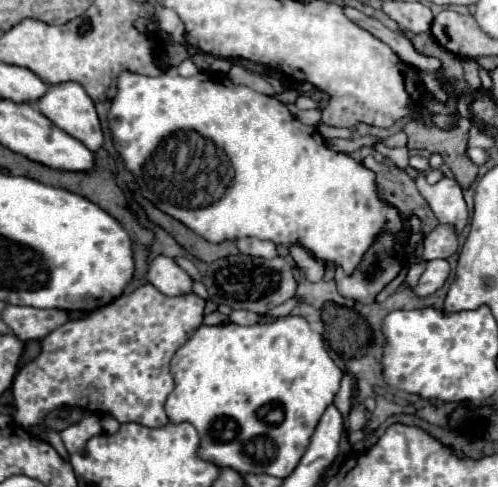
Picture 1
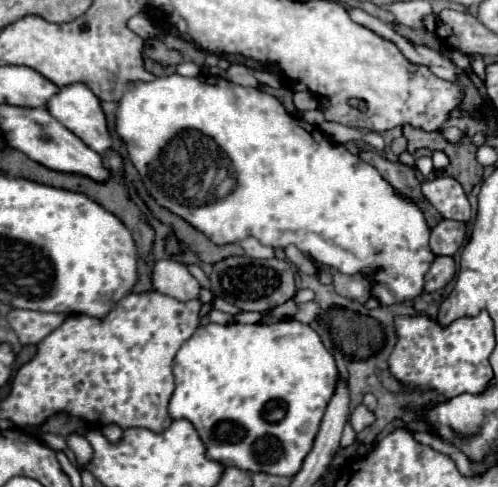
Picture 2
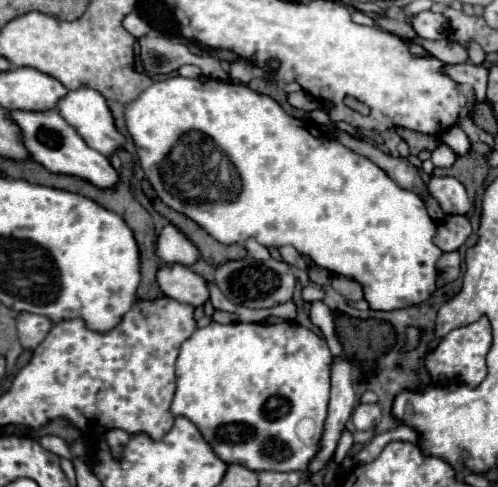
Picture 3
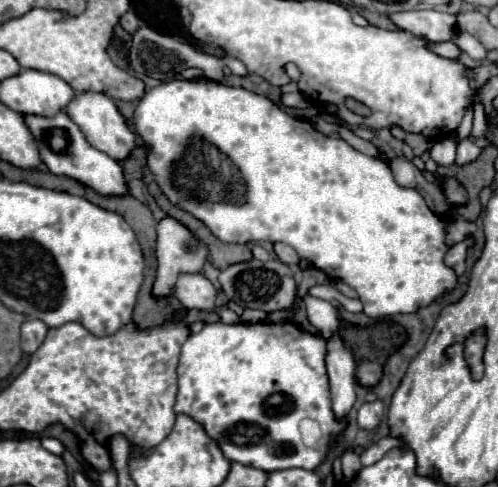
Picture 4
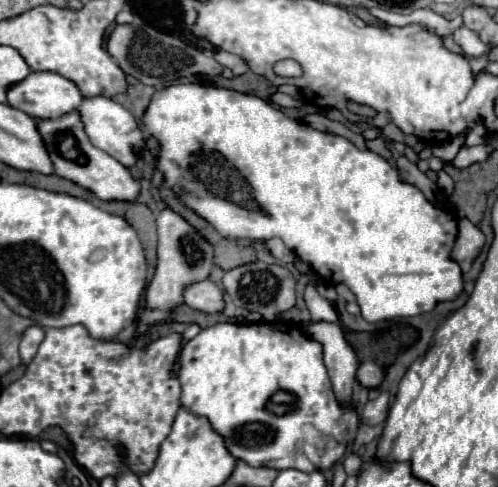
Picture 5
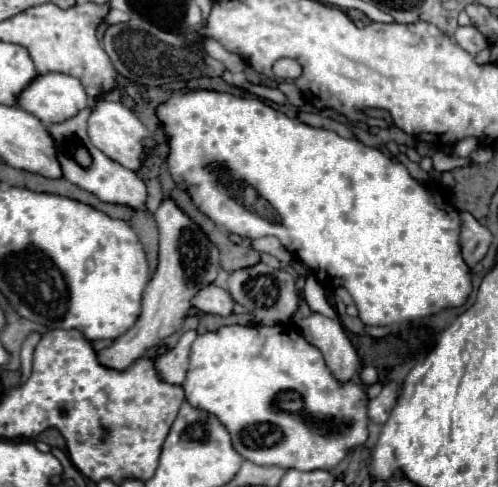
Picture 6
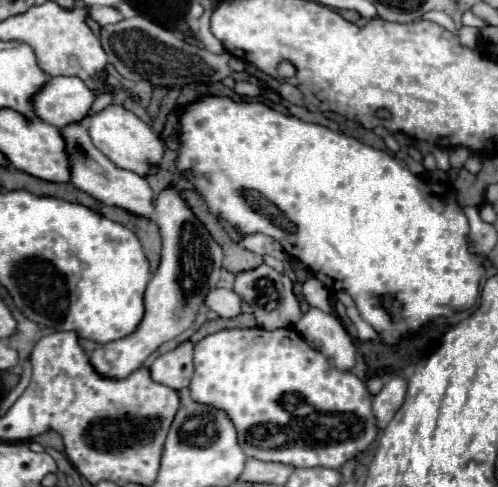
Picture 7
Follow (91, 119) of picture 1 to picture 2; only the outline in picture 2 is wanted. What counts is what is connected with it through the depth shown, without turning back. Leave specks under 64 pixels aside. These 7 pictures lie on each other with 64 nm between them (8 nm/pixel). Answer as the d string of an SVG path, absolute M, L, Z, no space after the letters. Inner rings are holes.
M68 84L68 88L60 88L60 92L56 92L48 100L46 110L62 126L66 126L72 134L76 134L84 144L88 144L88 148L92 148L94 152L102 154L102 152L106 152L110 148L112 138L110 138L108 128L106 128L106 118L104 118L104 112L100 108L100 100L92 94L92 90L88 86L84 86L84 84Z

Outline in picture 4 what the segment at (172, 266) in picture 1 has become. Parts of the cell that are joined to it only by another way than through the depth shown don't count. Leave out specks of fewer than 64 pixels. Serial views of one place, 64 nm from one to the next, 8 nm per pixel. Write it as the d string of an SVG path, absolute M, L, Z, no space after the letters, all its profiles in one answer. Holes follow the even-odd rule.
M180 274L172 288L172 294L188 310L214 310L216 288L200 274Z

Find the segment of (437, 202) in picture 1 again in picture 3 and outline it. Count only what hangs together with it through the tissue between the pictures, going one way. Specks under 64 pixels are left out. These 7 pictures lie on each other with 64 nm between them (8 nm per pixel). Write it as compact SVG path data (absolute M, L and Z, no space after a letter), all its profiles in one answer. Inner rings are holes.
M432 176L432 180L428 182L428 192L430 192L430 196L434 196L438 200L440 208L444 208L446 214L466 216L472 208L464 186L456 178Z

